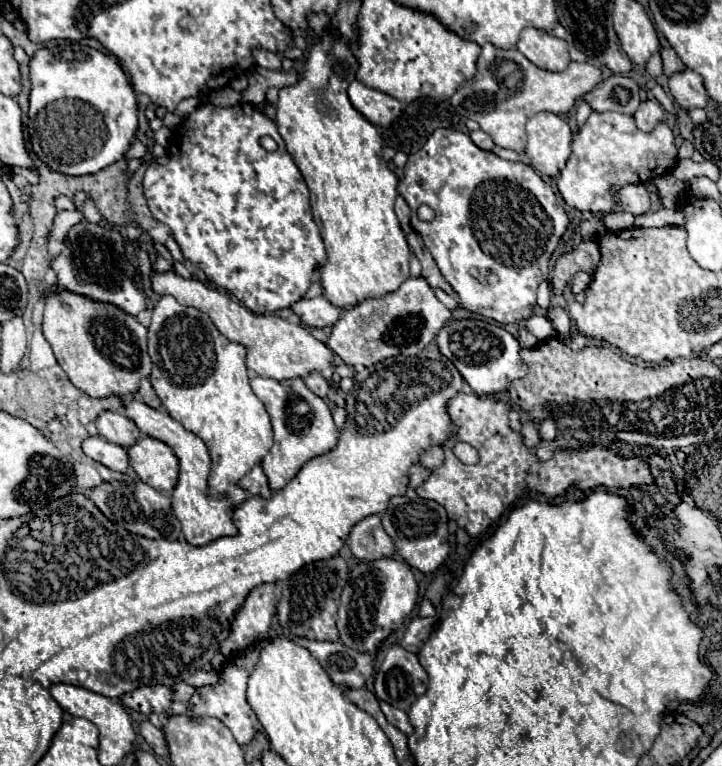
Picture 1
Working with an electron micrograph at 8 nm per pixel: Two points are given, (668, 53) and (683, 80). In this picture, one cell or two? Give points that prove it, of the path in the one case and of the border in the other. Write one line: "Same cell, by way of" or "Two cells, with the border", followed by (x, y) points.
Two cells, with the border (665, 78), (667, 76), (672, 75), (672, 73), (683, 71), (685, 68)

